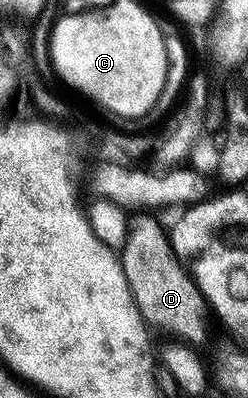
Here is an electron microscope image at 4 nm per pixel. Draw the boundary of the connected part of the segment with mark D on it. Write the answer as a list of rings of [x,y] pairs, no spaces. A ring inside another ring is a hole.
[[[135,211],[126,220],[125,242],[119,253],[124,278],[148,326],[159,325],[184,342],[199,347],[207,337],[207,302],[173,252],[168,232],[152,215],[149,211]]]

